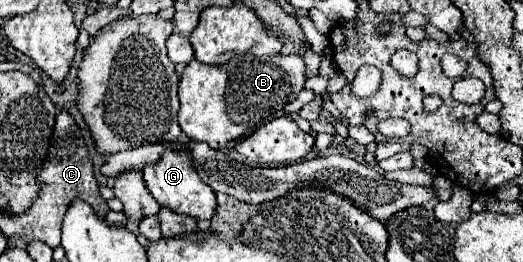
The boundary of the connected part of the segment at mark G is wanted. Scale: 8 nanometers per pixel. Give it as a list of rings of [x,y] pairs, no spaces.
[[[180,139],[178,143],[174,143],[178,149],[166,149],[160,159],[152,165],[144,167],[144,181],[148,191],[154,195],[154,199],[160,205],[168,205],[172,211],[176,213],[184,213],[190,215],[194,219],[210,219],[216,211],[216,195],[212,191],[212,187],[208,187],[196,173],[194,165],[192,165],[192,155],[190,155],[190,141],[188,139]]]

